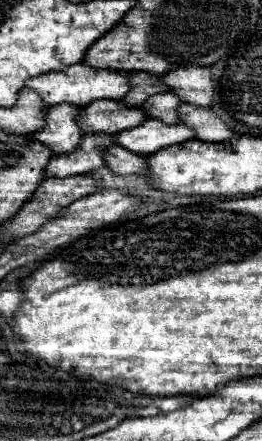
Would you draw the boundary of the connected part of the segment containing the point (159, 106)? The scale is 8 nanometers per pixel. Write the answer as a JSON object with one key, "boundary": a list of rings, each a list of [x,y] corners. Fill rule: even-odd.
{"boundary":[[[166,91],[166,93],[158,93],[158,95],[150,97],[140,107],[142,107],[142,111],[146,111],[146,117],[158,119],[166,125],[174,125],[174,123],[178,123],[178,113],[176,113],[178,105],[180,105],[180,99],[174,93]]]}

